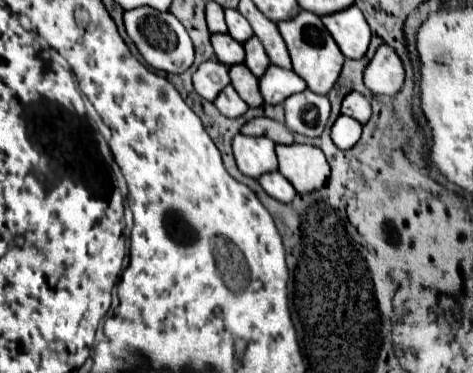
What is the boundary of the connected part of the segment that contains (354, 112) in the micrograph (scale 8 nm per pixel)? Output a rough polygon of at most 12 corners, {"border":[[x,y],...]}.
{"border":[[352,91],[342,101],[342,115],[366,125],[370,101]]}

